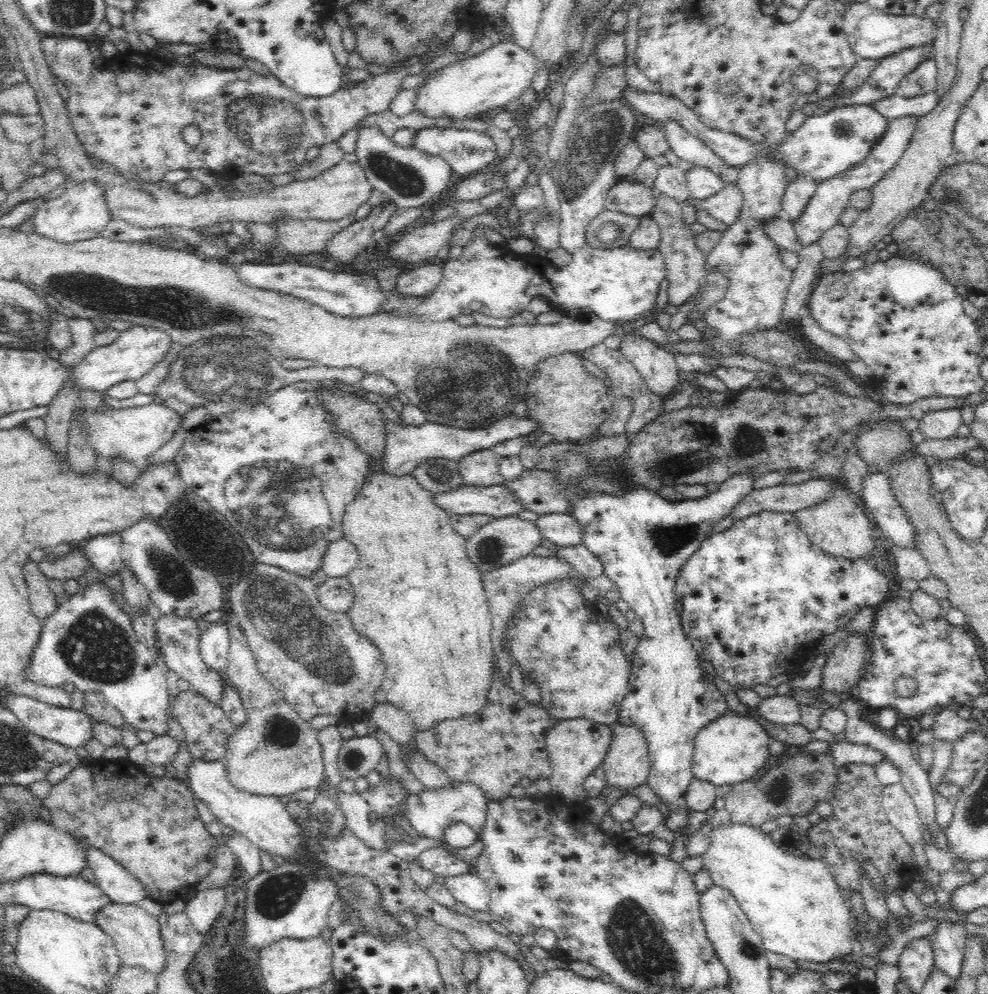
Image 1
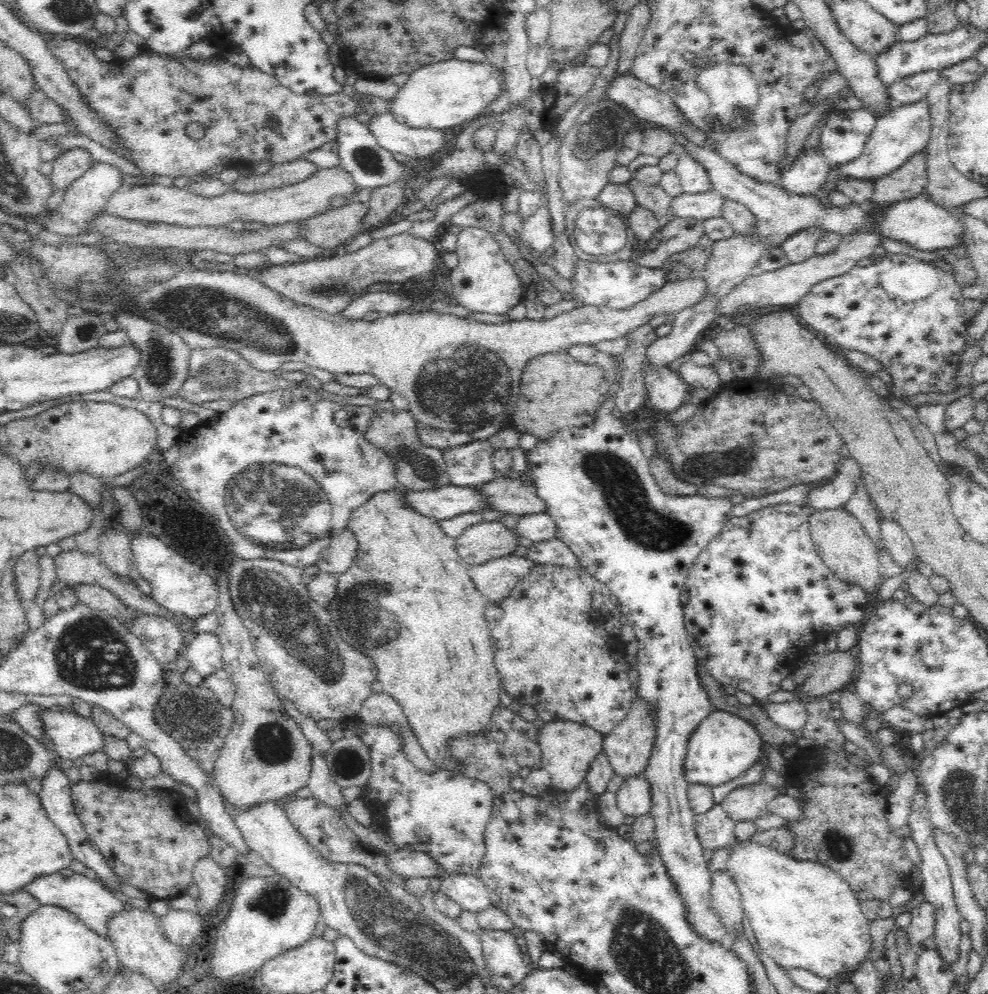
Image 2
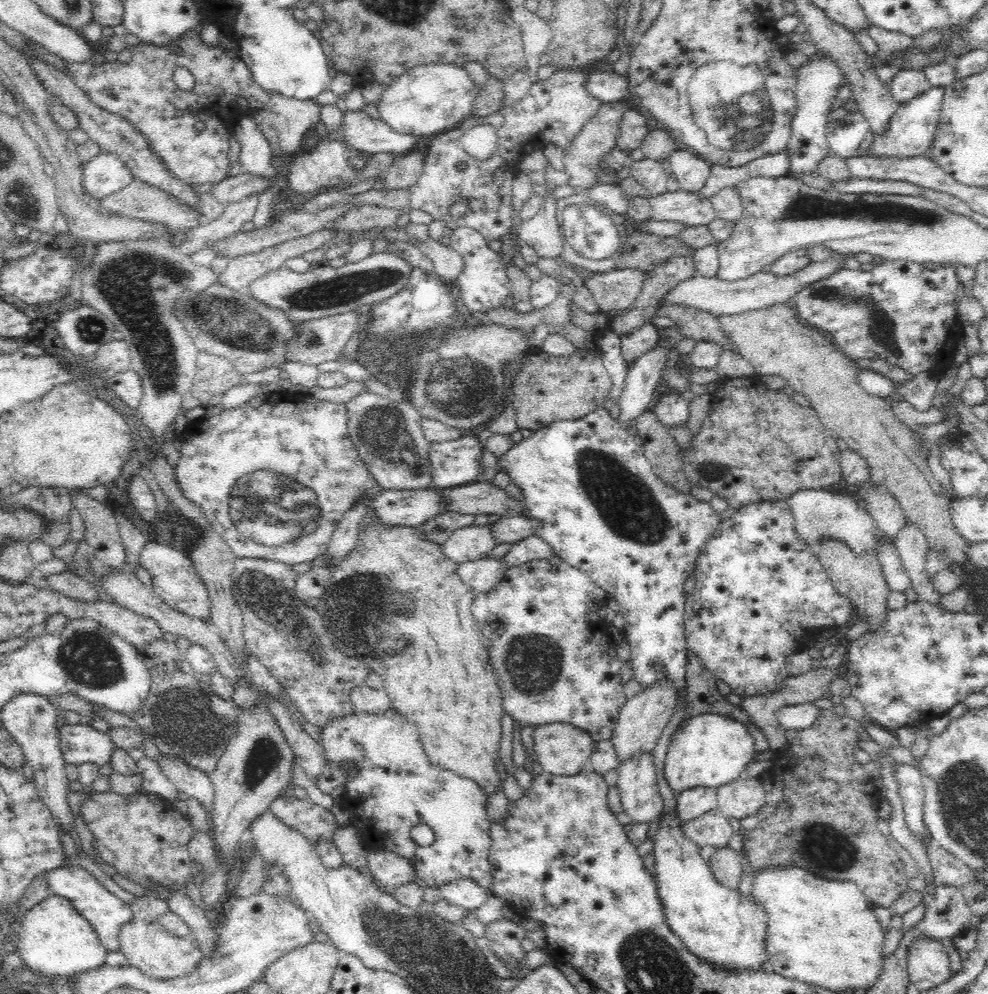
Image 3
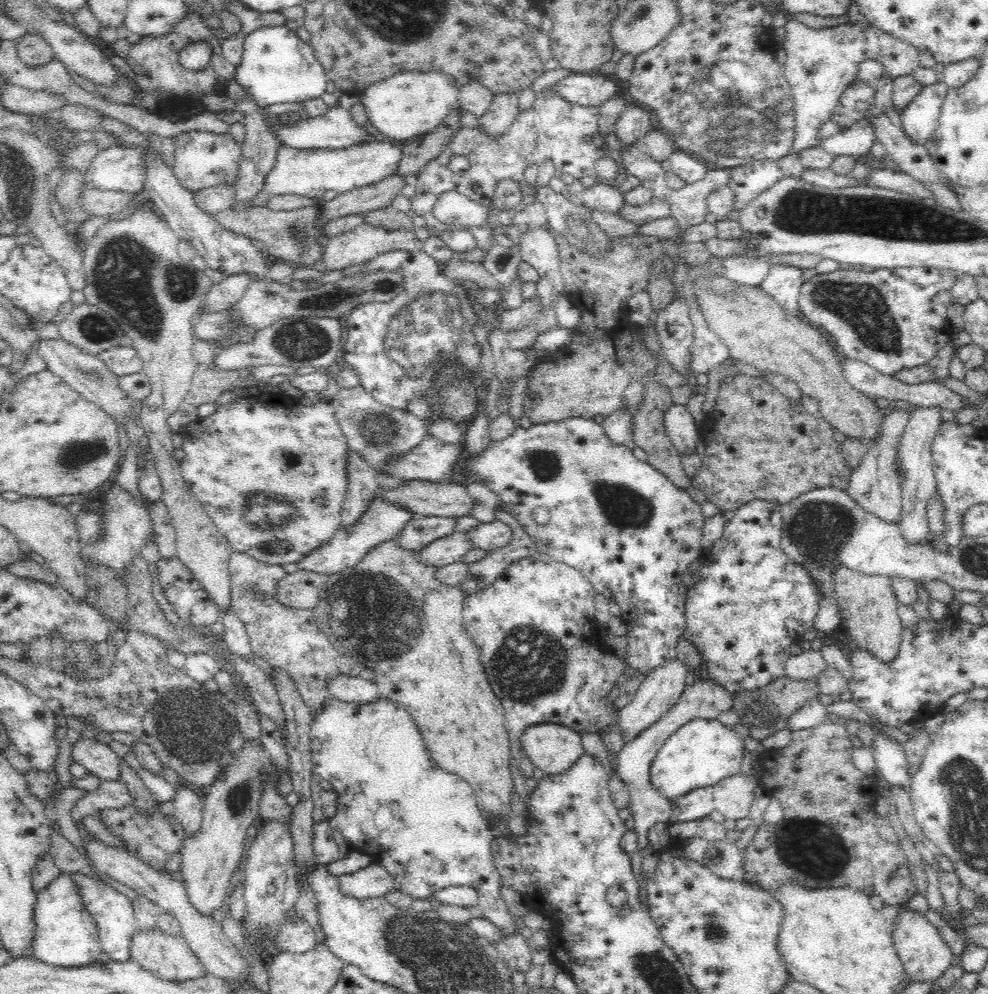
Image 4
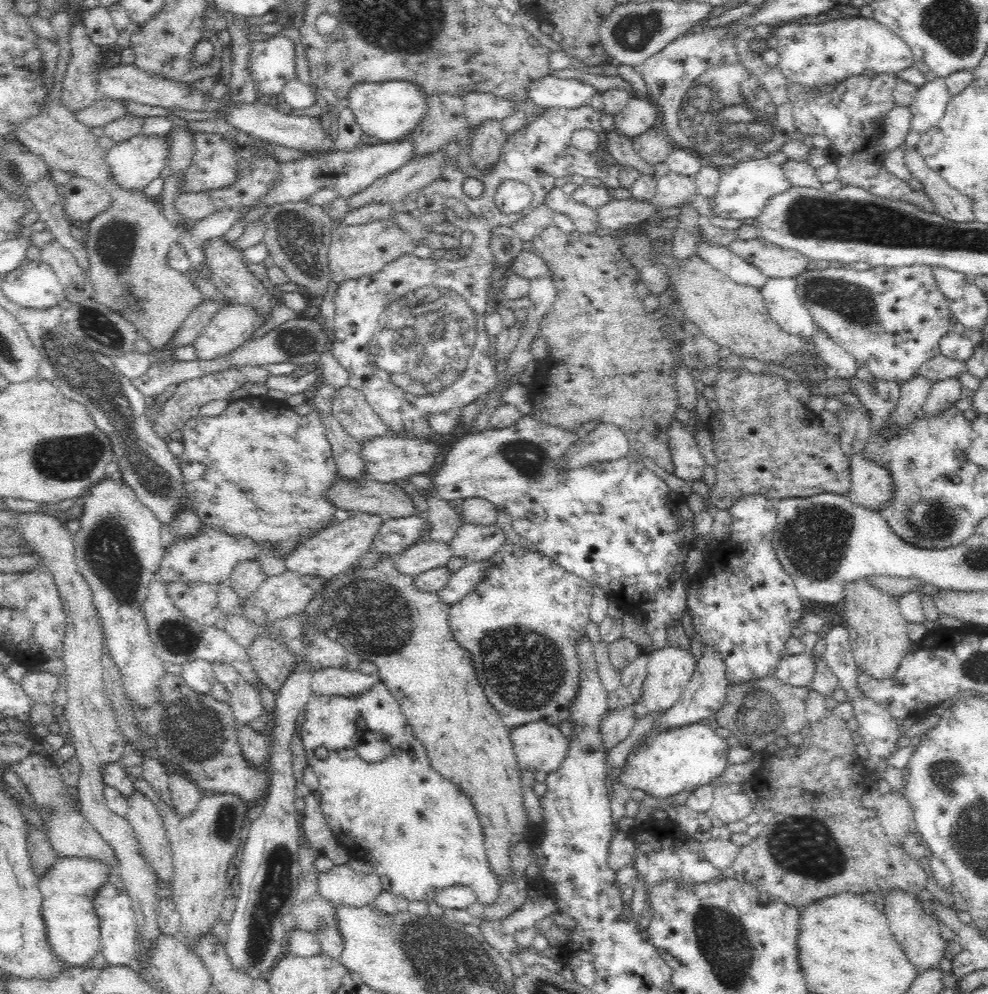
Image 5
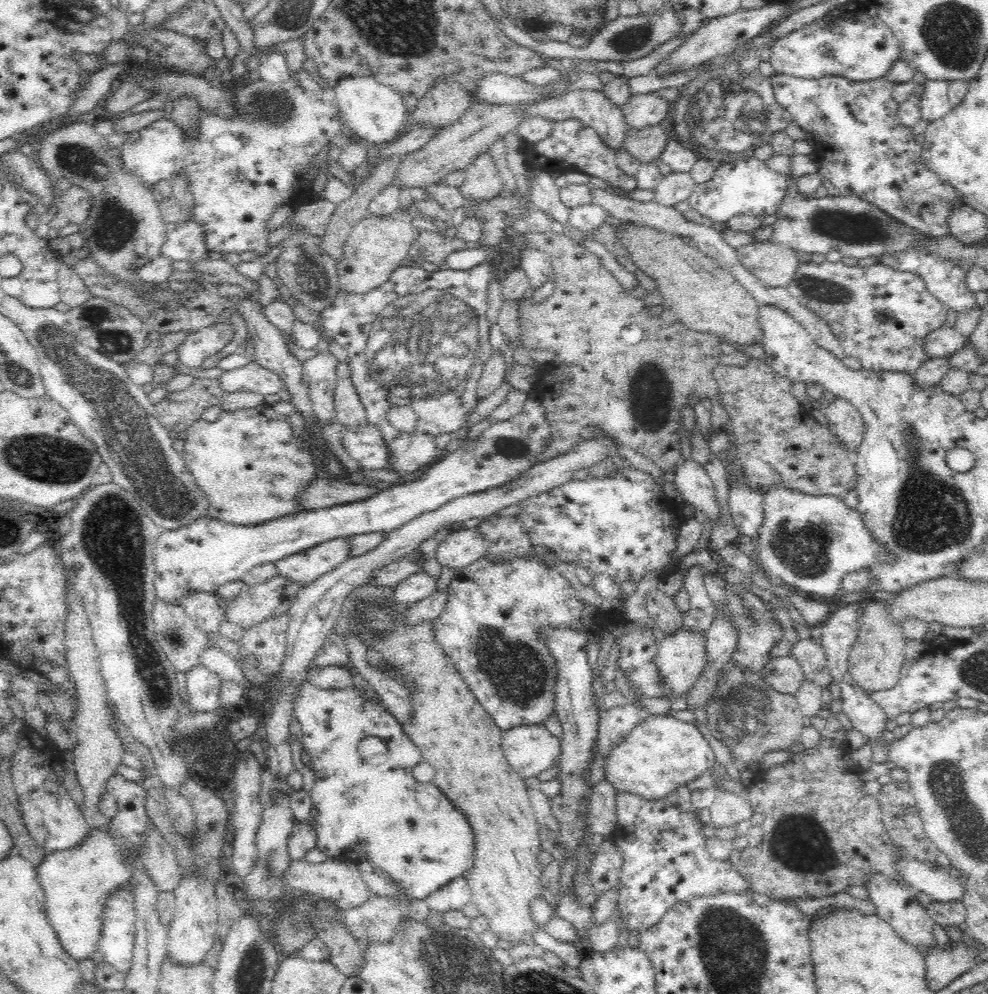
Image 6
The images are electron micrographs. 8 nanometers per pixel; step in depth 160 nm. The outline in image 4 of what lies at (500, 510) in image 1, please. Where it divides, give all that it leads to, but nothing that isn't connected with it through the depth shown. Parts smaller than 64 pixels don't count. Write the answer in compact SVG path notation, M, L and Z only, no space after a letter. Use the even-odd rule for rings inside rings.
M384 499L372 500L370 506L360 516L356 524L349 527L339 527L336 534L324 545L316 547L311 554L297 562L299 570L316 572L318 574L338 574L342 570L356 566L368 552L371 552L378 544L396 539L399 532L414 518L414 513L390 505Z

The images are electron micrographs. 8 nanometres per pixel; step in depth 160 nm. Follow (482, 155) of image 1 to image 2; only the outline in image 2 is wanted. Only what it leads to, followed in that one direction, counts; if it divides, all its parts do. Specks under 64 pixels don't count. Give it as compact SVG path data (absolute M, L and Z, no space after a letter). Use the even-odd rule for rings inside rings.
M390 112L375 115L365 125L380 147L392 154L404 154L409 160L430 158L435 152L450 150L452 146L449 132L410 128L400 124Z

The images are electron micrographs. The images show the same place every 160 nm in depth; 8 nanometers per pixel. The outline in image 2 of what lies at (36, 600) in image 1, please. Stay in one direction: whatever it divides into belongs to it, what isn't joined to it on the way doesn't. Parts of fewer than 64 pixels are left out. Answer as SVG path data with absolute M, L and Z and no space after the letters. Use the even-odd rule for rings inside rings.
M24 552L13 566L13 575L19 599L27 606L36 599L37 588L40 586L40 565L41 558L36 552Z

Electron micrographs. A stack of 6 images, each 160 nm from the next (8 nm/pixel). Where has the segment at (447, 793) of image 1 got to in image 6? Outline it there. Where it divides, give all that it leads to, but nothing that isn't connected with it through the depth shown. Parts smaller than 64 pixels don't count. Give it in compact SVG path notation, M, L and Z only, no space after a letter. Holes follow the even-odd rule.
M306 680L299 686L293 703L302 727L303 748L312 759L309 768L315 774L310 795L311 818L317 832L316 847L328 859L356 863L370 861L384 870L393 882L400 883L400 889L412 900L425 900L441 886L468 874L468 870L473 868L475 853L475 836L470 830L469 820L450 804L448 798L444 798L444 793L436 786L422 784L412 776L412 768L420 764L422 754L382 702L365 698L354 688L321 689ZM368 736L377 736L387 742L388 766L364 764L358 753L358 744Z

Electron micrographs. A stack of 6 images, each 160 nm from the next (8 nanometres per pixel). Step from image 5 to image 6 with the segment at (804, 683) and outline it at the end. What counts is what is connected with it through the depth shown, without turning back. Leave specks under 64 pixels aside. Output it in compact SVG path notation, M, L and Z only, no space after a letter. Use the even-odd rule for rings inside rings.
M790 656L770 659L758 675L781 696L794 696L806 680L798 661Z

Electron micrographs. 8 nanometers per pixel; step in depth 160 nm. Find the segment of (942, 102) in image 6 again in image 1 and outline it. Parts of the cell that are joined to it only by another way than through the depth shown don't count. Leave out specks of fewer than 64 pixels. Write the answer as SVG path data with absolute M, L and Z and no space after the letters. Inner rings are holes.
M905 116L891 119L888 123L886 134L878 140L876 146L872 146L872 152L856 166L847 168L844 172L835 177L827 178L818 183L815 193L804 207L802 214L793 220L795 235L800 246L808 246L820 237L835 224L839 223L840 214L849 204L849 198L853 192L862 189L871 189L892 167L900 160L902 153L906 151L912 141L918 126L917 116Z

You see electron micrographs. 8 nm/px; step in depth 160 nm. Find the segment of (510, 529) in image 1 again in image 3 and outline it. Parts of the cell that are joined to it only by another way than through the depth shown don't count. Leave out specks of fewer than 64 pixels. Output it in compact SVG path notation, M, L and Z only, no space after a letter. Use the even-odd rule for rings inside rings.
M470 525L452 532L450 538L442 544L442 553L459 565L485 558L497 545L488 525Z

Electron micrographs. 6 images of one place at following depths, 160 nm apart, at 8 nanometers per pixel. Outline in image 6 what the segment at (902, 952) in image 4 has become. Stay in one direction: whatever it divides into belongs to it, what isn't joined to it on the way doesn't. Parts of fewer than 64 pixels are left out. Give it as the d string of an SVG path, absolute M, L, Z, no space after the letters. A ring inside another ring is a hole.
M875 874L865 886L868 891L868 899L872 900L876 909L876 915L884 919L896 931L896 934L908 944L918 947L919 950L928 954L928 950L936 939L932 934L934 919L928 914L926 908L918 903L917 891L910 885L902 885L884 874Z

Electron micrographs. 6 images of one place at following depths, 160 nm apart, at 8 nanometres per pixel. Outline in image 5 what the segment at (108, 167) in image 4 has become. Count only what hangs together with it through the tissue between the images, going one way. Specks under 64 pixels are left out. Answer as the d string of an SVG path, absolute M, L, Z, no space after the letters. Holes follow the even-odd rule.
M134 136L129 140L118 142L116 146L108 150L105 158L110 167L110 179L116 181L122 189L130 192L143 190L150 181L156 180L160 172L166 166L166 158L171 152L171 147L164 139L165 136Z

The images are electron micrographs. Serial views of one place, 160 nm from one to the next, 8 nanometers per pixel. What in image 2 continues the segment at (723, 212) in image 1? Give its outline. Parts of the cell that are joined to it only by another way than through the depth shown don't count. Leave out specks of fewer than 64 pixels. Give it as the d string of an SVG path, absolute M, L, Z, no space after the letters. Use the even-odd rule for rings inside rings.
M709 190L700 194L682 193L671 197L669 213L673 218L693 218L694 220L708 220L718 218L722 214L721 204L725 196L717 190Z

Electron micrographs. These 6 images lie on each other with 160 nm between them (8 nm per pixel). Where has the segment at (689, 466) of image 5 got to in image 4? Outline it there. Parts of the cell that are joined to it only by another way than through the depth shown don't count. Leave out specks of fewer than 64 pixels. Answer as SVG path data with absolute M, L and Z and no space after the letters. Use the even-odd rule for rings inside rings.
M670 404L664 412L664 426L671 447L680 455L696 453L696 442L702 438L702 425L696 424L686 405Z

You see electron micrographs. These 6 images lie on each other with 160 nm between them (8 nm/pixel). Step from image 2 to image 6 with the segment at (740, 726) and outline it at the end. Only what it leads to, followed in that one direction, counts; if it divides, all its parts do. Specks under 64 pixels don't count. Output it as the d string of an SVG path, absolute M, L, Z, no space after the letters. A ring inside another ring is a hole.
M645 714L640 724L608 751L603 778L617 792L637 794L646 800L658 800L680 785L710 773L715 760L710 742L694 723L677 720L669 714Z

